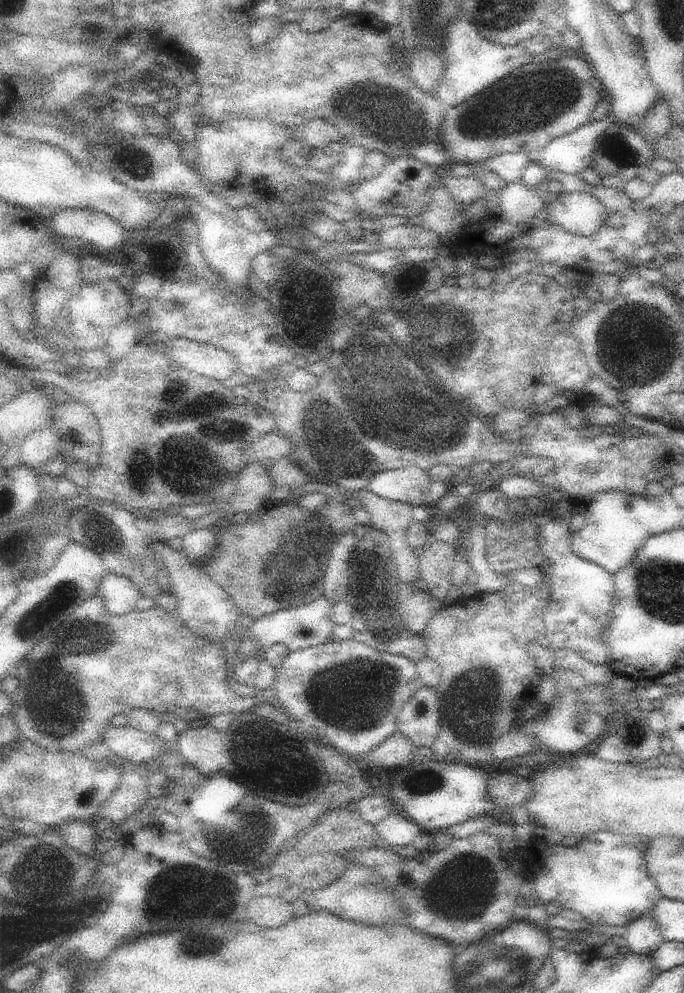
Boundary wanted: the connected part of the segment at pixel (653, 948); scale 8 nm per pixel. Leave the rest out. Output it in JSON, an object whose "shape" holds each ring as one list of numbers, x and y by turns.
{"shape":[[653,912,639,917,626,927,628,930,624,937,633,953,651,957,666,942]]}

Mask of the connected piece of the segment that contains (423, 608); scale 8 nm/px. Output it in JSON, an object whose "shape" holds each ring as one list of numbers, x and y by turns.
{"shape":[[404,581,397,582,397,605,408,629,422,634,432,617,442,609,442,601,434,598,425,587]]}

